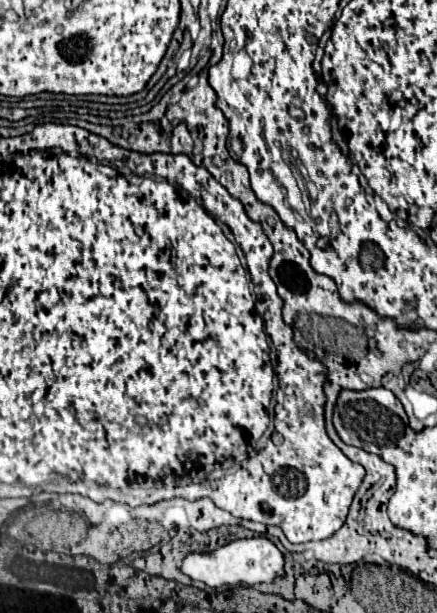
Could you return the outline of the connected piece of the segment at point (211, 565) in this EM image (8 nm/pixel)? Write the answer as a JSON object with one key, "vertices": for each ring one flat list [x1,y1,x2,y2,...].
{"vertices":[[250,537,250,539,236,539,230,541,214,551,190,551,184,555,182,559,182,567,180,571,184,575,188,575,190,579,202,581,208,587,222,587,222,585,230,585,230,587,238,587,238,585,256,585,256,583,264,583,264,581,272,581,276,575,282,575,282,553,276,549,276,545,272,541,268,541,266,537]]}

